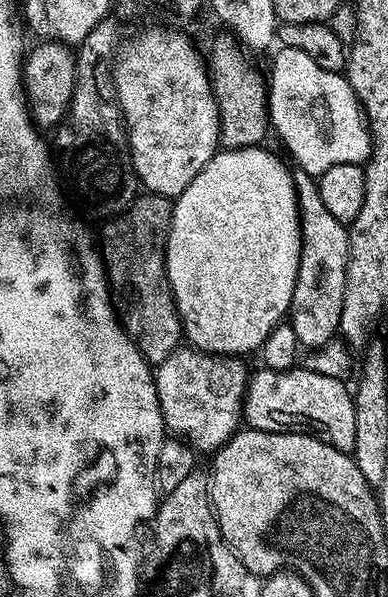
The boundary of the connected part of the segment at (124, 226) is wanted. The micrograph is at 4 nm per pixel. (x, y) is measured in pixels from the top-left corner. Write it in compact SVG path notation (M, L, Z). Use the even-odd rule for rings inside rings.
M137 195L127 210L105 223L108 225L104 228L104 244L102 240L104 272L108 276L108 291L112 293L116 315L120 317L129 338L153 366L170 358L170 354L181 347L184 335L184 327L176 309L176 299L168 281L168 271L164 269L164 251L168 245L168 232L172 229L172 205L173 201L167 196Z

